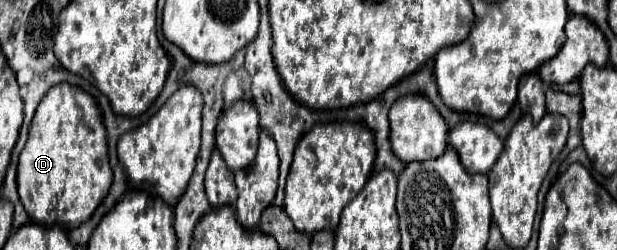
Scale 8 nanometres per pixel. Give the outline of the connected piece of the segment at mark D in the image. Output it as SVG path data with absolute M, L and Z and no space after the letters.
M59 84L49 90L49 94L41 100L39 110L35 112L27 144L21 150L17 166L17 186L21 202L33 222L39 222L43 226L69 226L67 230L71 230L71 226L75 228L83 224L87 218L91 218L91 214L95 212L95 208L105 198L111 186L105 126L91 94L71 84Z

